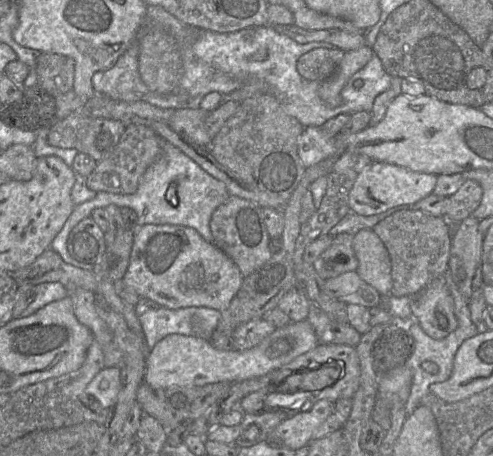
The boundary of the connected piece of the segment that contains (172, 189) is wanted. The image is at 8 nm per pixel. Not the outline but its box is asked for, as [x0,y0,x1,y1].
[50,142,230,271]

